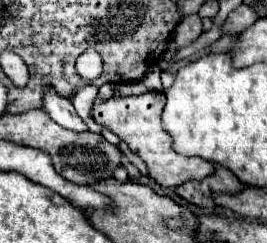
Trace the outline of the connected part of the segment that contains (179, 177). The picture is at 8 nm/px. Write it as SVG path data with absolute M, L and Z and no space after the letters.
M147 92L141 96L113 96L109 100L97 98L93 102L91 116L97 124L109 128L117 134L133 154L137 154L145 166L149 178L153 178L163 188L175 188L189 180L203 180L213 172L213 164L201 158L187 158L173 150L169 134L161 128L161 112L165 108L165 94L163 92Z

